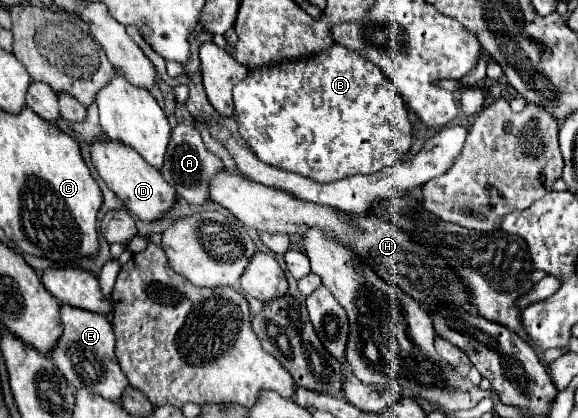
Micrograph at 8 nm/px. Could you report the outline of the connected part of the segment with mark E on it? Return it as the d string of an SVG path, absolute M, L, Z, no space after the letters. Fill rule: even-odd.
M61 306L61 324L65 330L57 348L51 352L51 358L59 366L63 376L75 388L89 388L111 402L121 402L121 396L129 388L129 380L121 372L121 366L117 362L115 334L107 318L93 312L81 312L79 308Z

